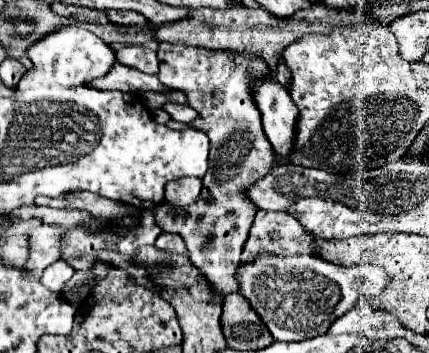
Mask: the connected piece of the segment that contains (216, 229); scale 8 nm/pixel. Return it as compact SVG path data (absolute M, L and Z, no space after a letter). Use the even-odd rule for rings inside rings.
M162 42L158 48L160 58L160 82L182 90L188 96L188 106L192 106L200 118L192 122L194 128L202 130L210 138L210 166L204 176L202 192L198 200L186 208L188 218L172 216L168 214L168 208L160 204L156 212L156 222L162 226L162 230L178 232L186 248L190 252L190 260L194 266L202 272L206 282L210 284L212 294L226 296L238 290L238 282L234 282L234 266L240 262L242 248L248 238L250 224L254 220L254 206L242 198L242 186L250 186L254 178L262 178L270 166L276 166L276 158L272 152L272 144L268 142L258 110L254 110L254 102L250 98L248 82L246 78L250 74L270 74L258 58L248 60L238 54L222 54L206 48L194 48L194 46L180 46L180 44L168 44ZM212 236L212 242L206 244L204 238Z

